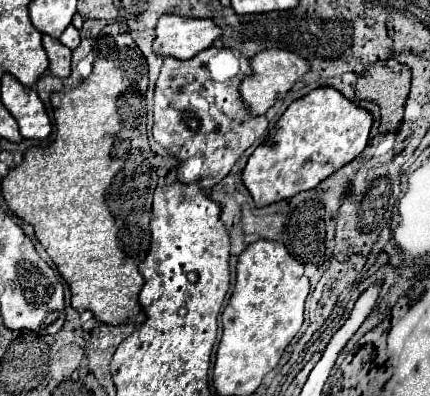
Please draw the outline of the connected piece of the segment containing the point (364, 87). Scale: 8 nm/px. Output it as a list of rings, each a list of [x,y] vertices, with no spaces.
[[[395,59],[377,61],[357,77],[355,95],[371,99],[381,111],[381,133],[397,129],[403,119],[403,105],[411,85],[411,69]]]

